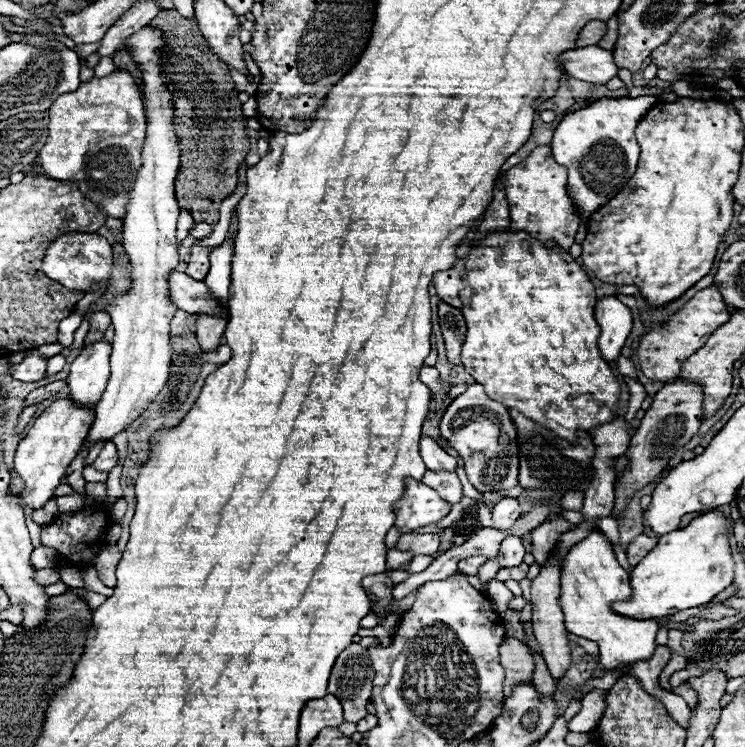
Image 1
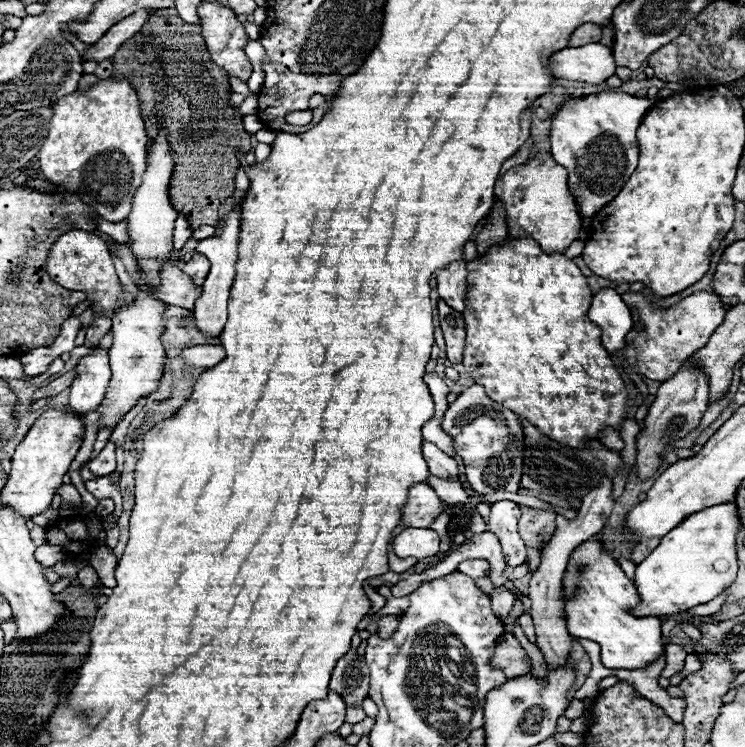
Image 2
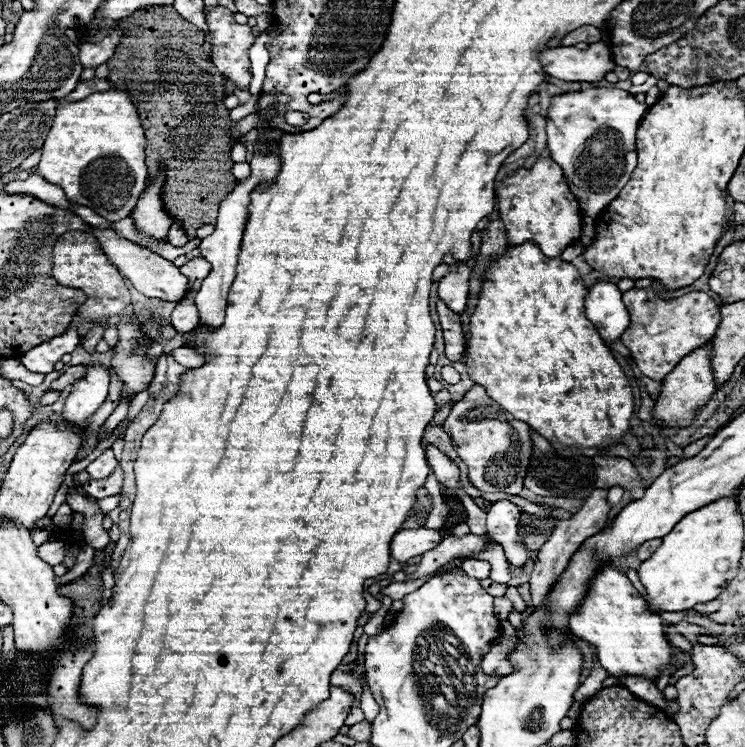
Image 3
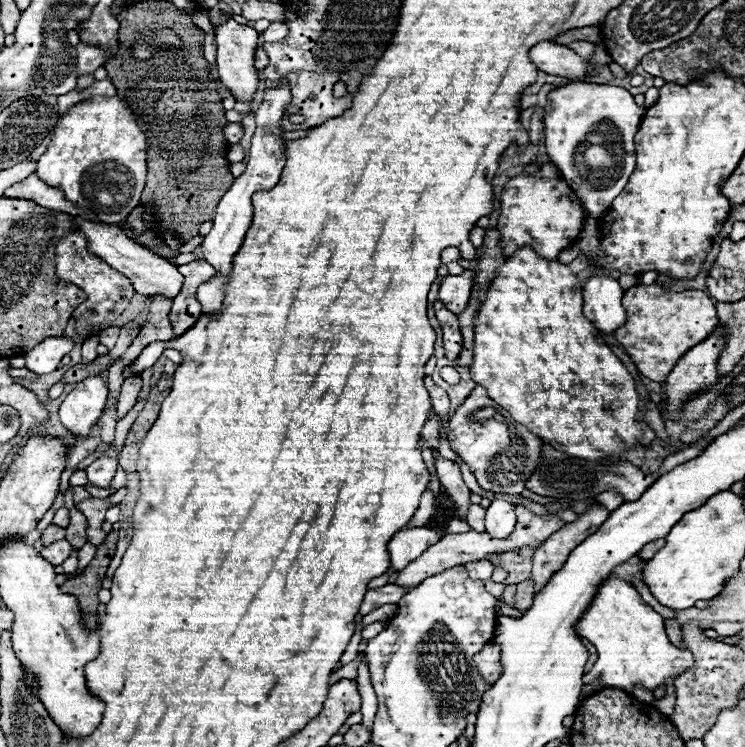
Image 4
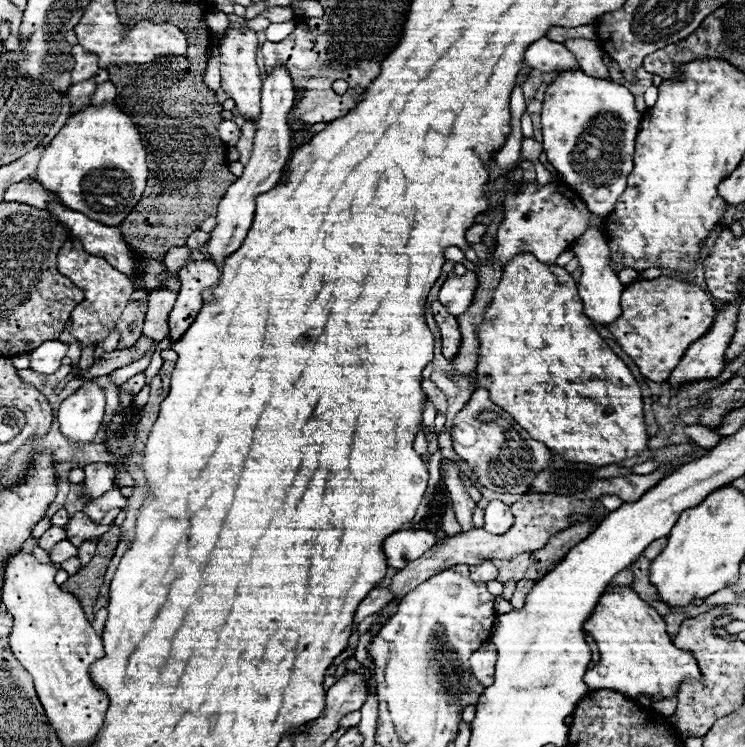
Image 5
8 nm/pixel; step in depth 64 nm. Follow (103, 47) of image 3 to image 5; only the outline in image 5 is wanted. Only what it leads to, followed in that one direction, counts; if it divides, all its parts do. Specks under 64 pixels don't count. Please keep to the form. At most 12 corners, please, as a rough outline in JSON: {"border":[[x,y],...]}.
{"border":[[72,46],[76,66],[72,82],[88,80],[98,70],[96,54]]}

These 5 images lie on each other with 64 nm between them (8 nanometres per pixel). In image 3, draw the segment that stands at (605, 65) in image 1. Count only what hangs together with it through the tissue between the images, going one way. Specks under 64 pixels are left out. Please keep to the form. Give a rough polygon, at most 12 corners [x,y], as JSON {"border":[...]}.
{"border":[[594,42],[542,50],[546,74],[600,82],[616,66],[610,46]]}

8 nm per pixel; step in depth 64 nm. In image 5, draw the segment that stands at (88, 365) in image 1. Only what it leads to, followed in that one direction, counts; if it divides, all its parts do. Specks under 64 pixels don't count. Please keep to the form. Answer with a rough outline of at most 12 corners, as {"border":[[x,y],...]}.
{"border":[[86,380],[58,408],[62,434],[90,442],[100,428],[104,388]]}

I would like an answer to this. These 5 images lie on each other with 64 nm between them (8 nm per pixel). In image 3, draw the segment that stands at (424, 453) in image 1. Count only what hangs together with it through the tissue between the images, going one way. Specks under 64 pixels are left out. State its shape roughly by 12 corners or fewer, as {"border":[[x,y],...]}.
{"border":[[432,444],[426,458],[436,478],[448,488],[460,486],[460,470],[454,460]]}

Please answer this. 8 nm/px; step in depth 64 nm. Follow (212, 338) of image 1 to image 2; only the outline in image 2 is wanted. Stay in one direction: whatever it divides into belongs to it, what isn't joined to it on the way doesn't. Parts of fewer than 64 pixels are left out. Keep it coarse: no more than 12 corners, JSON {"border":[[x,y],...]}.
{"border":[[240,206],[222,236],[200,240],[210,274],[196,300],[196,328],[218,338],[234,280]]}

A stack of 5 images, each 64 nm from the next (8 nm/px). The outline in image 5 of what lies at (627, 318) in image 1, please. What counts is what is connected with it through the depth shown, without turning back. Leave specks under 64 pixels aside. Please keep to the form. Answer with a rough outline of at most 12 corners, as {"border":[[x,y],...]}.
{"border":[[590,226],[572,252],[582,264],[584,314],[620,318],[624,286],[610,268],[602,232]]}

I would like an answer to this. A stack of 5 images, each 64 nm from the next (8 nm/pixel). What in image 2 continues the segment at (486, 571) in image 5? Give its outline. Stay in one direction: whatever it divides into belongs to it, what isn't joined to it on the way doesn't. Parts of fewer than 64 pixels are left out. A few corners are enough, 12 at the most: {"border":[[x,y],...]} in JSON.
{"border":[[464,560],[458,572],[482,578],[488,570],[486,560]]}

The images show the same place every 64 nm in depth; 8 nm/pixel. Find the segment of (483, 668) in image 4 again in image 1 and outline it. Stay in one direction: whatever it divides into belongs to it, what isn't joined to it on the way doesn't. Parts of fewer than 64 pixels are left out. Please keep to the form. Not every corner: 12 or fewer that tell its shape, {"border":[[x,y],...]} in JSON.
{"border":[[506,638],[500,648],[510,694],[532,684],[536,664],[524,642]]}

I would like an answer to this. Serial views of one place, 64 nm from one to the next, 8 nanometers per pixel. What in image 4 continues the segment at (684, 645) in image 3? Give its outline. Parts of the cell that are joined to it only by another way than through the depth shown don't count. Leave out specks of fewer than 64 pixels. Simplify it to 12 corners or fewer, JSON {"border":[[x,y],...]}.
{"border":[[666,620],[666,634],[674,646],[682,646],[682,630],[676,620]]}

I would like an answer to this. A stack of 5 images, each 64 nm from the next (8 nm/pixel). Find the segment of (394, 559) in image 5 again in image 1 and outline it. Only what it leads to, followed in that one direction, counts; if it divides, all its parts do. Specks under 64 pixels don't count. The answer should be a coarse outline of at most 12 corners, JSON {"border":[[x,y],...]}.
{"border":[[402,534],[400,550],[434,554],[438,534]]}

